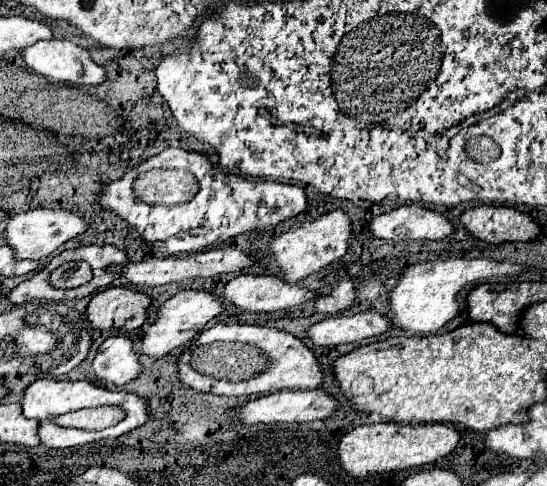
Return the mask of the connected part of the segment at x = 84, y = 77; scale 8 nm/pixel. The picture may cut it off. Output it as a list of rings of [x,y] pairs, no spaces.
[[[39,40],[21,52],[25,64],[37,74],[71,84],[99,84],[105,70],[97,66],[89,52],[69,40]]]

